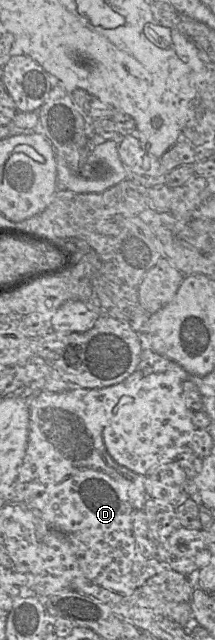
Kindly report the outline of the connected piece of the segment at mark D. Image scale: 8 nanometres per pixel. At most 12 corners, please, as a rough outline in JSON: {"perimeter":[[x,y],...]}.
{"perimeter":[[174,374],[27,401],[16,482],[88,580],[175,621],[145,476],[196,429]]}

